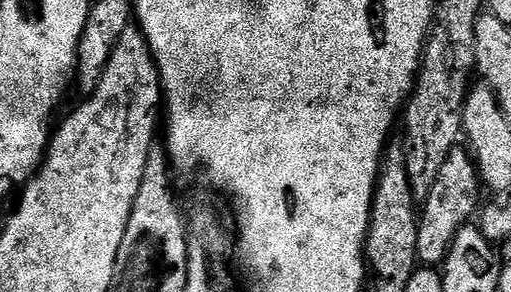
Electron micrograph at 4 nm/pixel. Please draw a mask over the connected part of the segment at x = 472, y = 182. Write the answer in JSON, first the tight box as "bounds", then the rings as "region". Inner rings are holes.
{"bounds":[417,144,483,268],"region":[[[458,144],[454,146],[451,152],[447,152],[447,160],[443,160],[443,168],[439,168],[439,176],[435,176],[435,184],[431,184],[431,192],[423,199],[425,211],[422,209],[419,214],[417,224],[417,260],[422,267],[437,268],[444,263],[455,236],[472,219],[469,217],[476,212],[477,205],[481,202],[481,194],[483,195],[483,183],[472,153],[464,145]]]}

